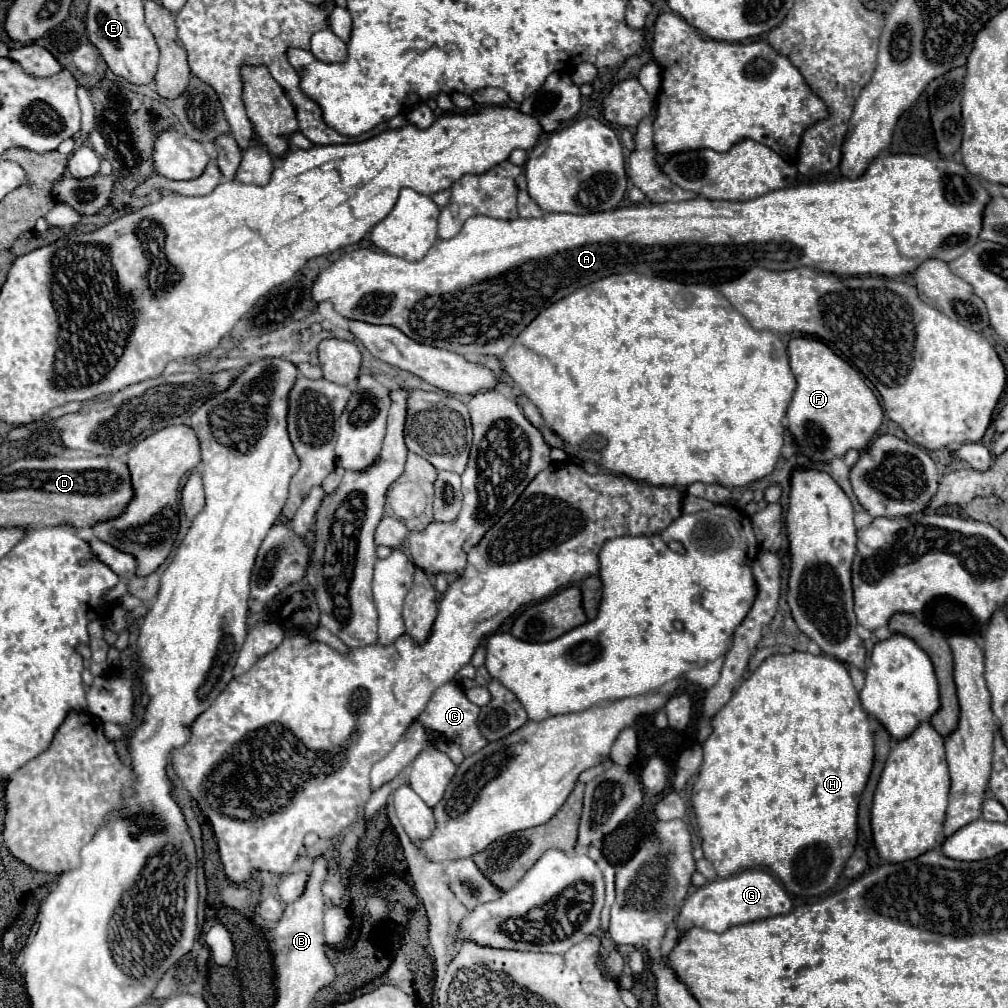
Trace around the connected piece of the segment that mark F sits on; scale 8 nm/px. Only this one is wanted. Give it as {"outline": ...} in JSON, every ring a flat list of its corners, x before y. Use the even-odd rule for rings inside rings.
{"outline":[[795,337,789,341,789,363,797,379,797,389,787,409,787,427,793,439,797,441,799,451,811,461,831,463,833,457,843,457,849,449,857,449,857,451,867,449,867,445,875,439,883,423,883,409,875,393,867,387,860,371,847,365,823,341,813,337]]}

